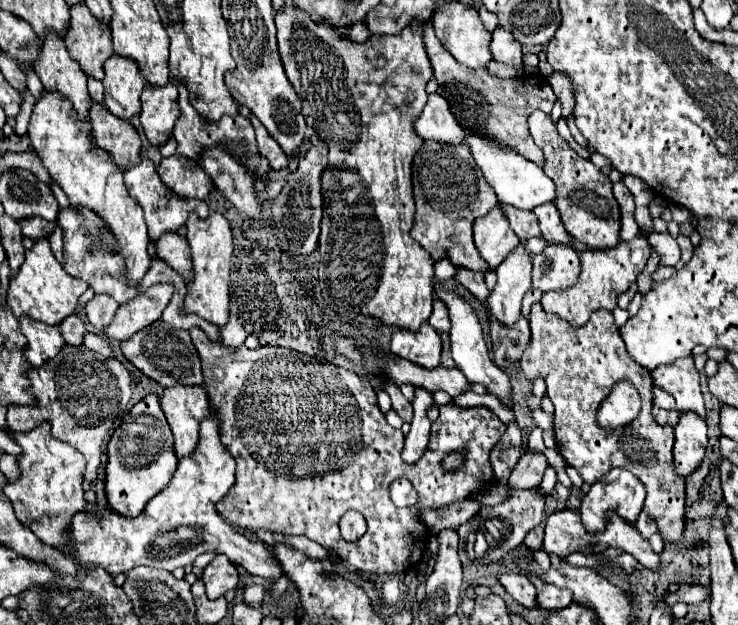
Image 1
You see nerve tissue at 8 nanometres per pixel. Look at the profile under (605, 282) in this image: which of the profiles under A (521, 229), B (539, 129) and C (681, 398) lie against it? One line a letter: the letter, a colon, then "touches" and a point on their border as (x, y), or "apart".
A: apart
B: touches (599, 248)
C: apart

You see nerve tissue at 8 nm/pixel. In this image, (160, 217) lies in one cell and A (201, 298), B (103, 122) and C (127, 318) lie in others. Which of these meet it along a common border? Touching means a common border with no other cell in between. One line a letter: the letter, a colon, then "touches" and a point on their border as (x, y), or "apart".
A: touches (197, 215)
B: touches (135, 164)
C: apart

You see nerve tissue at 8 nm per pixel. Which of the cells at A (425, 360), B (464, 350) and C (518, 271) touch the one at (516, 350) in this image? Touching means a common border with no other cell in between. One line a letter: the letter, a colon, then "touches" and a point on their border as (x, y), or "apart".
A: apart
B: touches (497, 364)
C: touches (500, 321)

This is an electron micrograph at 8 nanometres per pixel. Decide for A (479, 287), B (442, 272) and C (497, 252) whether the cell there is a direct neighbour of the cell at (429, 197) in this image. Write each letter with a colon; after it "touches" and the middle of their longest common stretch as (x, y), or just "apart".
A: touches (469, 268)
B: touches (448, 260)
C: touches (473, 238)

